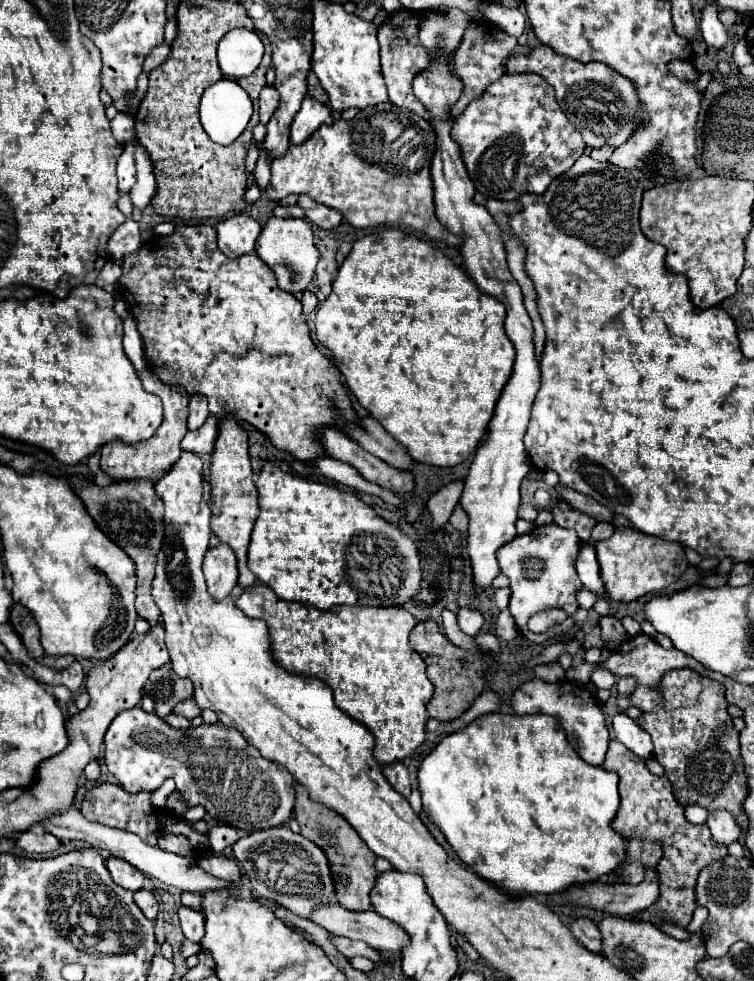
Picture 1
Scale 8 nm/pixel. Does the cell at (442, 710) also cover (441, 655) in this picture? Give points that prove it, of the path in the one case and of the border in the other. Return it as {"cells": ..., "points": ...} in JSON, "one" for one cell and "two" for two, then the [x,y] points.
{"cells":"one","points":[[446,683]]}

